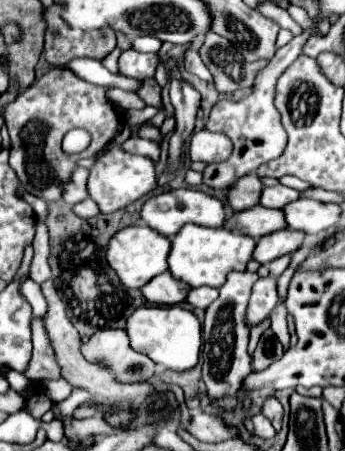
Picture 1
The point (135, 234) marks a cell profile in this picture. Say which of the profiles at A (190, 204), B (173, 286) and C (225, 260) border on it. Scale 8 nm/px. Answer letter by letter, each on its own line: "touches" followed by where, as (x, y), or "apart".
A: touches (155, 230)
B: touches (152, 278)
C: touches (167, 256)

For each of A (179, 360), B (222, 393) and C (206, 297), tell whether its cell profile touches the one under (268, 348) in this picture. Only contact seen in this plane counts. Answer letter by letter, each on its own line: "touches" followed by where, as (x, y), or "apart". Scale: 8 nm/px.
A: apart
B: touches (250, 362)
C: apart

